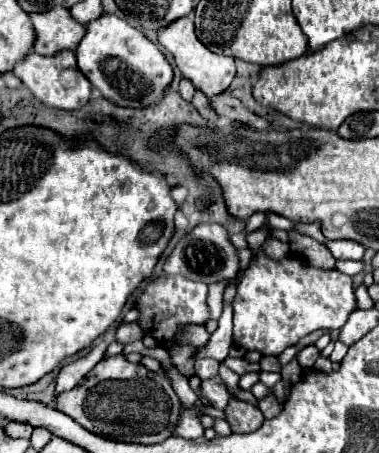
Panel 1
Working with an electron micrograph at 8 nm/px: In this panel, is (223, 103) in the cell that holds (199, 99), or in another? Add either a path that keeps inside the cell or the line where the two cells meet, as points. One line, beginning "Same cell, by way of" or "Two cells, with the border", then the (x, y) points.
Two cells, with the border (209, 99), (210, 106), (214, 108), (216, 114), (218, 114), (221, 118)

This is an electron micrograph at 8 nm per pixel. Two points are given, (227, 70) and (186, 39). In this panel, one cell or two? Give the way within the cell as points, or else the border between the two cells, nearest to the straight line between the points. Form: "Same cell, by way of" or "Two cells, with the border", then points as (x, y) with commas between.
Same cell, by way of (201, 66)

